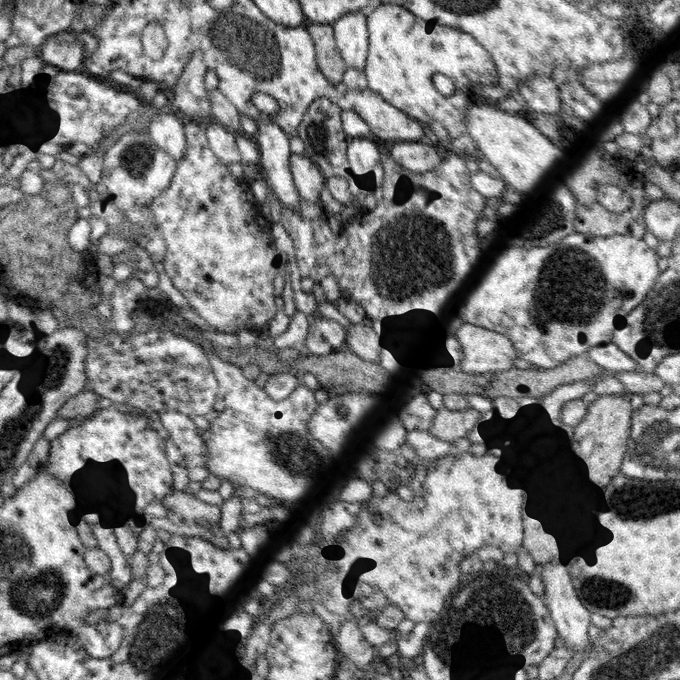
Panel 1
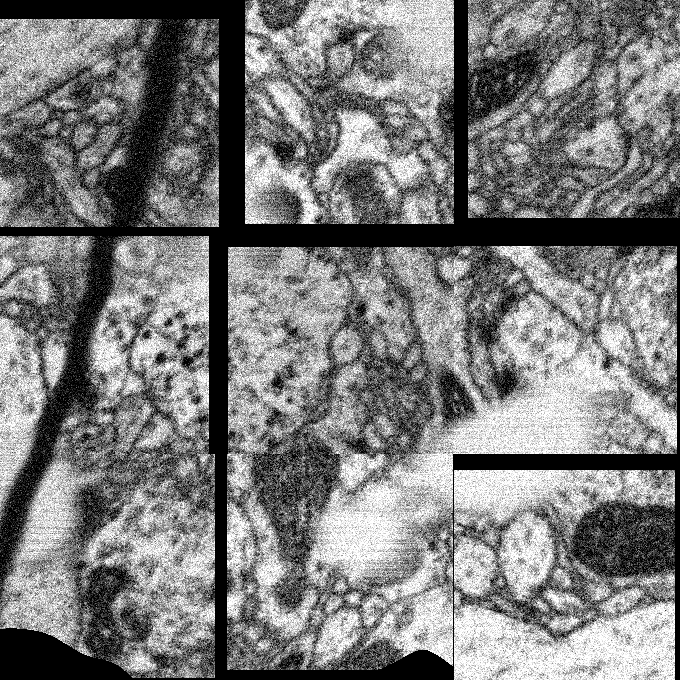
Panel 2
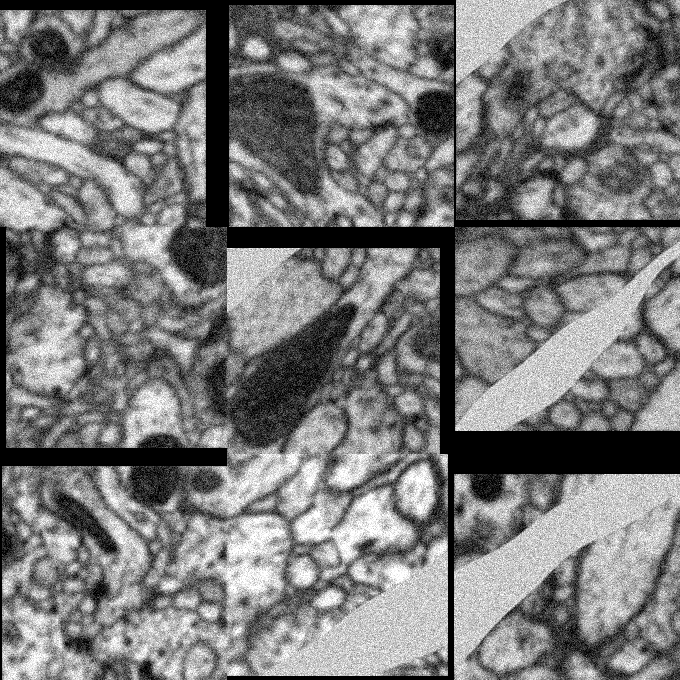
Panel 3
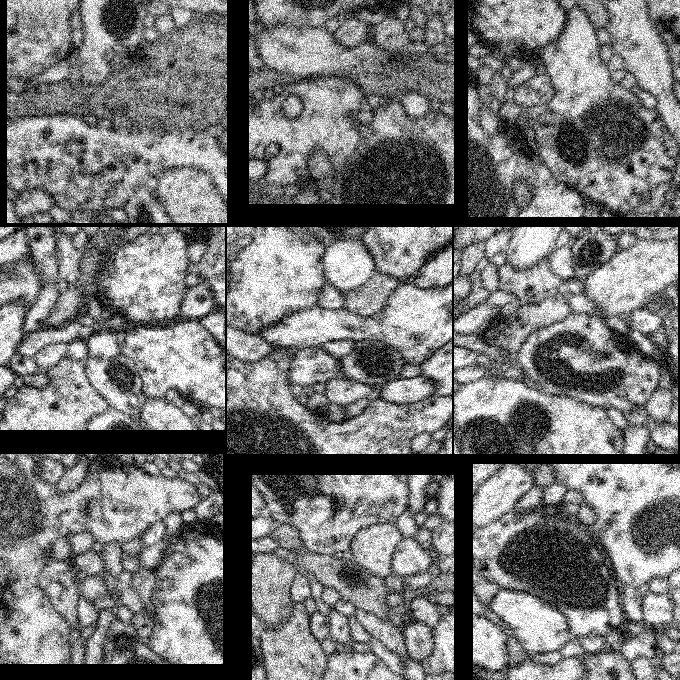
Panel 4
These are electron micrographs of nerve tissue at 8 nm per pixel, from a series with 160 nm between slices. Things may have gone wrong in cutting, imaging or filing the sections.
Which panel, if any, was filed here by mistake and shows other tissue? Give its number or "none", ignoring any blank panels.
2

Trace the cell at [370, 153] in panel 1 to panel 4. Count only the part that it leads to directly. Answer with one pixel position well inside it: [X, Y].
[313, 366]

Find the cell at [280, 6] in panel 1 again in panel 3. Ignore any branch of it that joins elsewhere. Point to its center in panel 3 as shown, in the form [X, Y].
[417, 487]

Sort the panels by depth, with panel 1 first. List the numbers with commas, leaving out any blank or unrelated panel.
1, 4, 3

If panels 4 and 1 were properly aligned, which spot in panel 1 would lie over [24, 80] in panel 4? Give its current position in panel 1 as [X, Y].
[209, 308]

